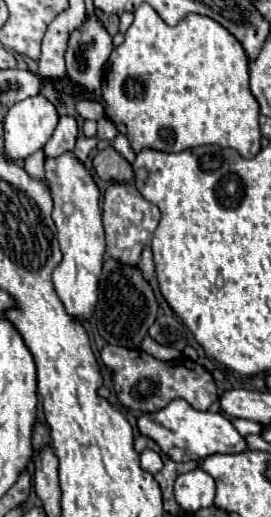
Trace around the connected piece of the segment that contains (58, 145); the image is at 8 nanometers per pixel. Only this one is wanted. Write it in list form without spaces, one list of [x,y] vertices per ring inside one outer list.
[[[61,116],[51,140],[43,146],[45,156],[59,156],[67,150],[73,150],[77,138],[77,120],[73,116]]]

